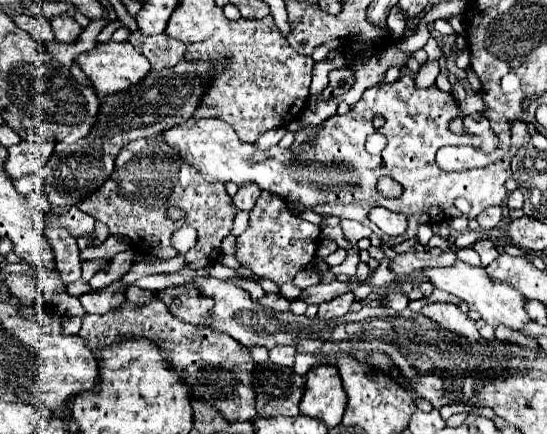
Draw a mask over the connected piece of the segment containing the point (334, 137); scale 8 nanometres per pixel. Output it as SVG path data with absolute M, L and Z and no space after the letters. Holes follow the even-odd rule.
M403 73L399 77L399 81L391 83L391 85L375 85L375 87L369 87L363 97L351 105L349 113L345 115L333 115L329 119L325 119L321 123L321 129L315 133L315 141L309 143L309 141L303 141L299 145L301 151L293 151L293 149L281 149L279 145L271 147L271 149L257 149L253 143L243 143L237 133L233 131L233 127L229 123L223 123L221 119L203 119L203 121L197 121L197 119L189 119L187 123L179 125L179 127L173 127L171 131L165 131L161 137L177 149L177 153L183 157L185 163L189 163L191 167L195 167L205 181L221 181L221 183L229 183L233 181L235 185L243 187L243 185L249 185L249 183L255 183L261 191L269 191L271 195L277 195L281 197L287 207L291 211L311 211L317 213L317 215L335 215L339 219L355 219L367 227L373 229L373 233L389 247L395 247L403 241L409 241L411 237L417 235L417 227L427 223L427 225L435 225L435 223L441 223L447 221L450 218L465 217L467 219L475 219L485 207L489 205L501 205L505 201L505 197L509 195L509 191L505 189L505 181L511 177L511 167L509 167L509 161L511 157L515 155L516 151L524 144L530 142L530 134L527 133L527 125L525 121L513 121L511 123L511 141L512 147L499 161L495 161L493 165L487 165L487 167L479 167L479 169L473 169L473 171L461 171L461 173L447 173L447 171L441 171L435 163L435 153L444 146L458 146L458 145L470 145L474 146L473 138L468 136L478 136L480 142L475 143L475 147L485 153L490 153L497 149L500 145L498 137L494 134L490 128L488 119L481 119L481 113L471 113L471 115L465 115L463 117L464 134L455 135L449 131L449 125L453 117L459 115L459 105L455 101L455 97L451 93L443 93L439 91L435 85L433 87L427 87L427 89L421 89L421 87L415 87L415 75L413 73ZM373 115L385 115L385 125L381 127L381 133L387 137L387 147L383 149L381 155L373 157L365 151L365 139L367 135L373 133L373 125L371 125L371 119ZM481 121L488 121L488 128L483 129ZM381 177L391 177L393 181L397 181L401 187L403 187L403 193L401 197L395 197L395 199L389 199L389 197L383 197L379 191L377 191L377 181ZM373 207L385 207L389 211L397 211L397 213L405 213L407 215L407 221L409 221L409 229L405 235L401 237L387 237L377 225L373 225L369 221L369 211Z

